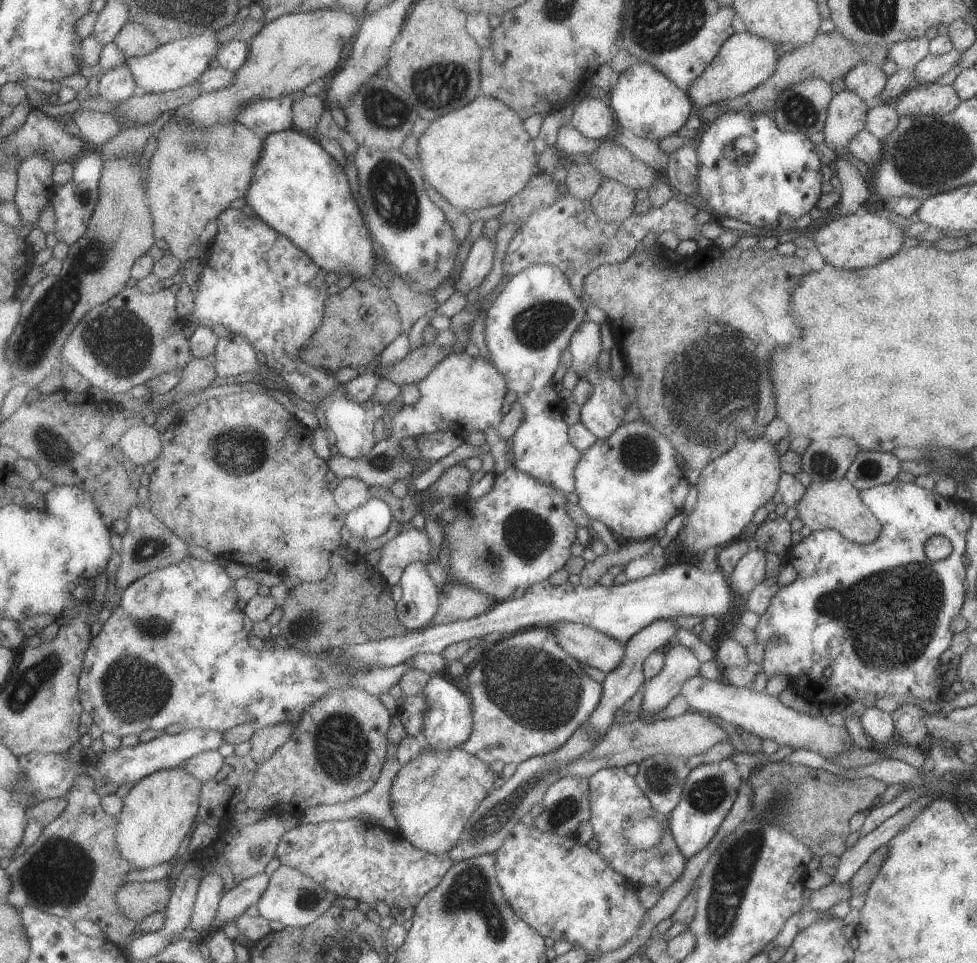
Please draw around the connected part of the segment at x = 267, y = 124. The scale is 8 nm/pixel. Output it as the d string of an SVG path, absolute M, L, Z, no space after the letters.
M292 95L248 104L238 121L265 136L296 128L295 104Z

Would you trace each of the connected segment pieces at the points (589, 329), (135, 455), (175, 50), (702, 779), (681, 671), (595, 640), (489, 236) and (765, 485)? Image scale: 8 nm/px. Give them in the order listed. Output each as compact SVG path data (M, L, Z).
M594 320L584 322L573 337L571 351L574 354L574 370L584 376L586 370L596 366L598 356L602 352L602 340L600 340L600 324Z
M140 425L124 435L123 446L129 459L146 466L163 453L163 433L155 425Z
M216 33L191 36L178 39L176 42L162 44L148 56L129 57L127 65L132 68L138 86L144 88L148 93L175 91L188 85L196 85L198 78L212 66L212 60L223 44L218 40Z
M732 759L706 762L690 771L680 802L669 814L669 830L686 859L692 858L714 838L738 798L742 781L738 765Z
M677 645L665 655L664 668L654 678L647 680L642 688L644 698L641 708L648 714L666 708L668 702L680 694L684 682L699 675L701 662L688 646Z
M558 622L552 626L564 648L583 664L605 674L623 664L627 647L609 634L576 622Z
M486 231L474 242L466 268L458 280L458 290L465 296L468 296L474 288L480 287L496 266L498 244L496 244L494 234Z
M740 433L734 446L722 456L711 460L700 473L698 498L692 514L685 517L681 539L690 552L706 552L710 548L724 547L734 541L750 524L754 512L771 500L778 492L782 476L776 443L766 436L748 438Z

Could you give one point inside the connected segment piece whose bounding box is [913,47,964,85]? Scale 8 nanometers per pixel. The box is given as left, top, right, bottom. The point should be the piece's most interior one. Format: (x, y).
(929, 69)

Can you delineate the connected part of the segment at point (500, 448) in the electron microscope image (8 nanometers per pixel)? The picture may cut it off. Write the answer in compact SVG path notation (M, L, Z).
M466 352L452 354L419 386L423 392L422 400L393 416L393 438L401 441L440 431L452 431L465 437L469 432L482 431L498 460L498 474L508 472L516 464L514 460L510 461L510 453L515 455L515 452L508 452L508 440L500 434L500 426L506 415L502 408L506 406L510 384L506 374L502 374L492 361L481 355L470 356Z

